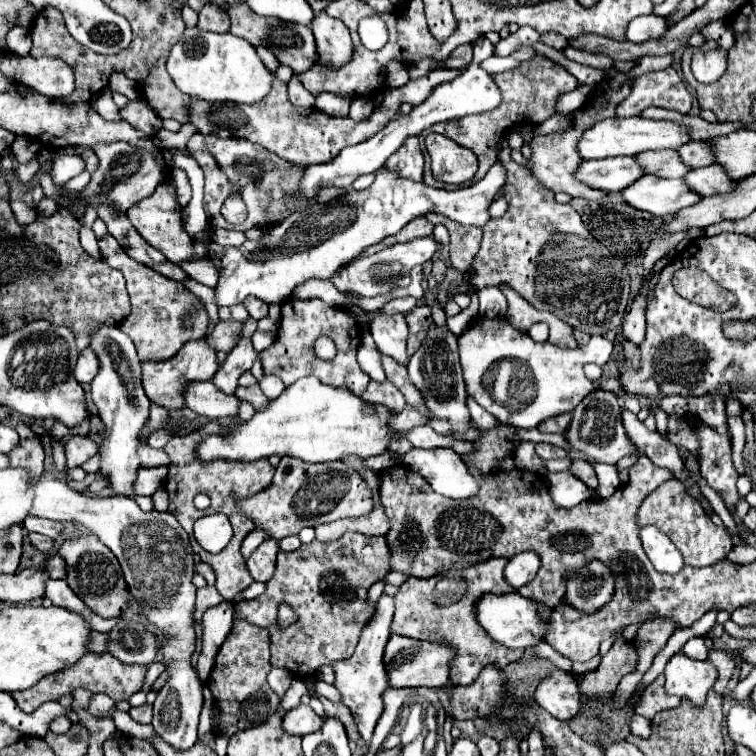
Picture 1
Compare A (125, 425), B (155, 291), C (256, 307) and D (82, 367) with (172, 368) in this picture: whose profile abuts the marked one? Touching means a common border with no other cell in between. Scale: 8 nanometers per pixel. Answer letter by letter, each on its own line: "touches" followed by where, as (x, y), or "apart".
A: touches (145, 394)
B: touches (175, 353)
C: apart
D: apart

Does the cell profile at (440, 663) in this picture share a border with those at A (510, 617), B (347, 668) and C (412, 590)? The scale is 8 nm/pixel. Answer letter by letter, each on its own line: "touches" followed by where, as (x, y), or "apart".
A: apart
B: touches (383, 661)
C: touches (433, 640)

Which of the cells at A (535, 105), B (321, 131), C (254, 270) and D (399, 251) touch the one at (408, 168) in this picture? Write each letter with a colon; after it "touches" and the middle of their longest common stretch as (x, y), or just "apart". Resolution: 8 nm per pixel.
A: touches (423, 158)
B: apart
C: touches (402, 177)
D: apart

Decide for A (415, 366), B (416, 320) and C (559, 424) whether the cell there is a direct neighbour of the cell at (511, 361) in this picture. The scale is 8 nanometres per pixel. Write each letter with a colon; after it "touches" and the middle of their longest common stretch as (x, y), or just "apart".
A: touches (461, 367)
B: apart
C: touches (553, 416)

